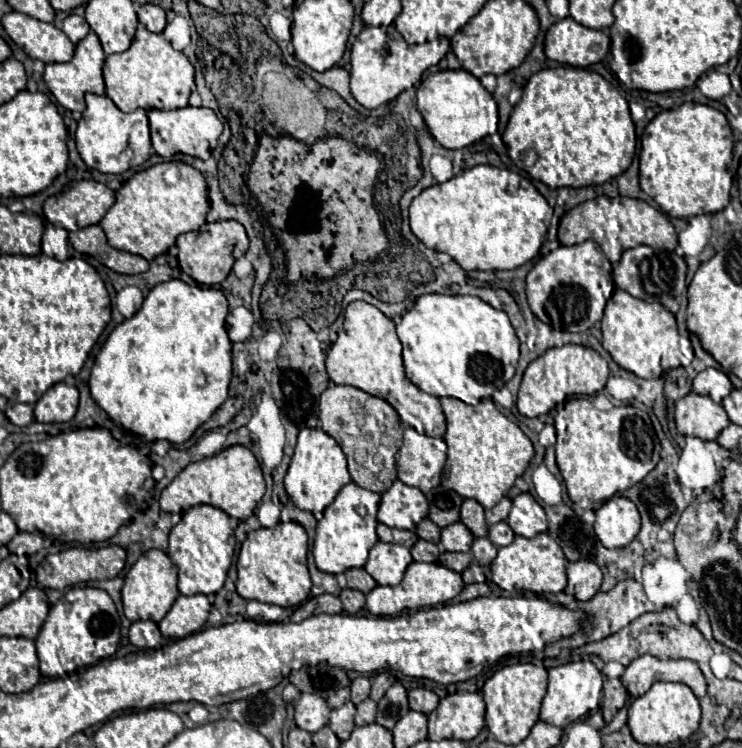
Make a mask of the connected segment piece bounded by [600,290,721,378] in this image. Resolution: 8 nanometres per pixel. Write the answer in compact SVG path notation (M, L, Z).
M616 290L608 300L604 318L600 321L600 330L604 350L610 352L618 366L636 374L638 378L660 378L662 370L666 372L679 366L688 366L691 362L697 372L708 367L721 369L720 364L702 348L701 343L695 343L692 348L690 334L687 329L679 328L676 314L670 314L658 302L638 300L624 290Z

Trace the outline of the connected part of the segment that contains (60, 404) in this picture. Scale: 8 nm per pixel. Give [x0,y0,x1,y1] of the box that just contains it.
[34,382,78,422]

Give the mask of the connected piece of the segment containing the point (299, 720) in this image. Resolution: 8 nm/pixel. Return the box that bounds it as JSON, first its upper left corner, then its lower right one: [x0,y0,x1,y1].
[296,694,330,732]

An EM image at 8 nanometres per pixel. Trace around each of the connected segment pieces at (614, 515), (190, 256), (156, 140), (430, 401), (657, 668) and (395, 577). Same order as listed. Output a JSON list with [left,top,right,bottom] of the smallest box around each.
[[594,496,640,548],[176,220,248,284],[148,108,222,158],[326,300,446,436],[622,656,706,698],[364,542,410,586]]

